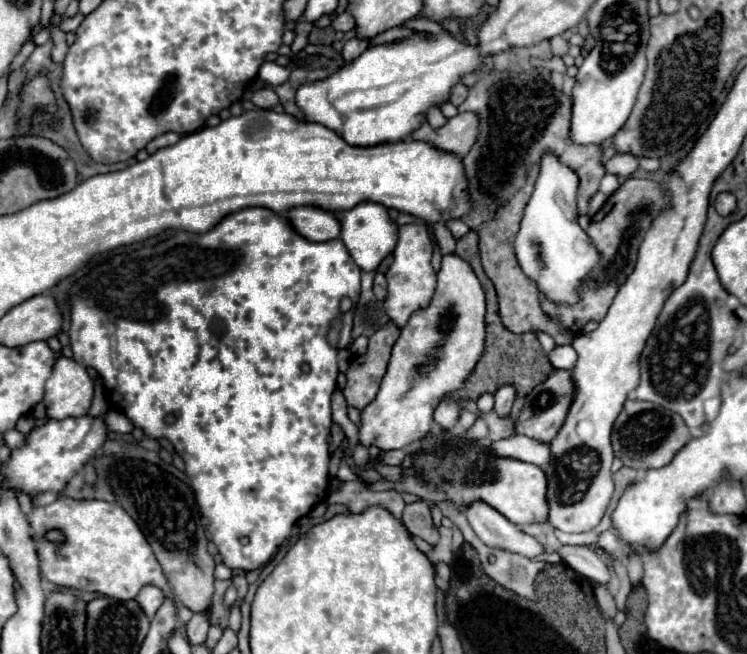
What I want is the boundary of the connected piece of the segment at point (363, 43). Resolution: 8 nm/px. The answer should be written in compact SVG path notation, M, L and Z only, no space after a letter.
M350 38L342 52L340 52L340 58L342 58L342 64L350 64L352 60L356 60L364 50L368 48L368 40L358 40L358 38Z

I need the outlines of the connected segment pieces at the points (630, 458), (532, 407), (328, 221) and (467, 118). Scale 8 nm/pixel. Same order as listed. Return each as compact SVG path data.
M626 400L612 430L614 456L620 458L624 466L636 468L636 470L662 468L670 464L674 454L680 452L680 448L684 448L690 440L692 440L692 434L676 412L652 402L638 402L638 400L636 402Z
M554 370L546 382L538 384L526 398L524 398L524 408L522 408L522 414L518 418L518 424L514 428L516 434L524 434L524 436L532 436L536 440L552 440L558 430L562 428L566 416L568 416L568 410L572 406L572 400L574 400L574 394L576 394L576 388L572 384L572 376L570 376L570 370Z
M300 206L286 212L286 218L292 222L294 230L312 242L326 242L340 236L340 220L334 212L314 208L314 206Z
M460 112L450 118L446 126L434 130L426 120L412 132L414 140L430 142L446 152L454 152L458 156L466 156L474 142L478 140L478 116L474 112Z

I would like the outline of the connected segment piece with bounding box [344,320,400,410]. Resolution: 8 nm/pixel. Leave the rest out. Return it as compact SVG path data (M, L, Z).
M388 320L380 330L376 330L368 338L366 354L352 360L346 372L348 382L344 386L344 396L348 400L348 406L364 410L376 398L380 380L390 360L392 346L398 340L398 336L400 336L398 324Z

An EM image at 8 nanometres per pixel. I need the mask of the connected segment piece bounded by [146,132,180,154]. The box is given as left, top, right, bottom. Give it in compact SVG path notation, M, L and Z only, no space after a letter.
M168 132L168 134L162 134L162 136L154 138L154 140L146 146L146 150L148 150L148 154L152 154L152 152L156 152L156 150L160 150L160 148L166 148L166 146L176 144L176 140L180 140L180 136L174 134L174 132Z

